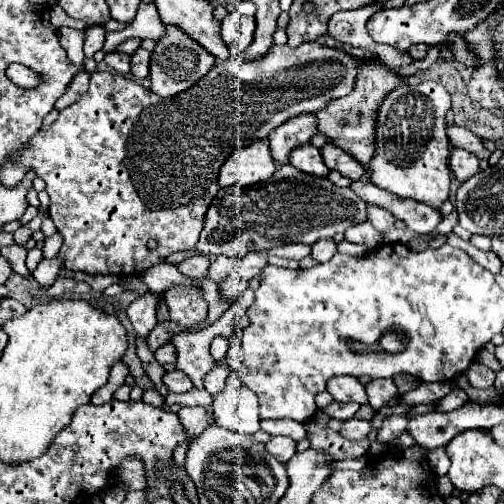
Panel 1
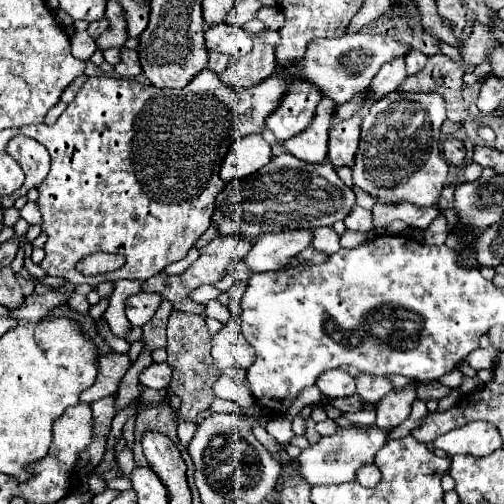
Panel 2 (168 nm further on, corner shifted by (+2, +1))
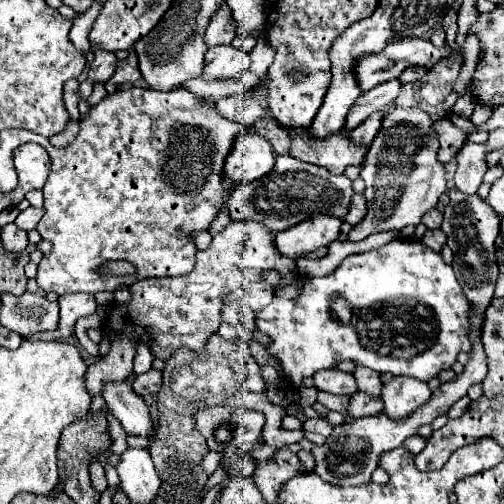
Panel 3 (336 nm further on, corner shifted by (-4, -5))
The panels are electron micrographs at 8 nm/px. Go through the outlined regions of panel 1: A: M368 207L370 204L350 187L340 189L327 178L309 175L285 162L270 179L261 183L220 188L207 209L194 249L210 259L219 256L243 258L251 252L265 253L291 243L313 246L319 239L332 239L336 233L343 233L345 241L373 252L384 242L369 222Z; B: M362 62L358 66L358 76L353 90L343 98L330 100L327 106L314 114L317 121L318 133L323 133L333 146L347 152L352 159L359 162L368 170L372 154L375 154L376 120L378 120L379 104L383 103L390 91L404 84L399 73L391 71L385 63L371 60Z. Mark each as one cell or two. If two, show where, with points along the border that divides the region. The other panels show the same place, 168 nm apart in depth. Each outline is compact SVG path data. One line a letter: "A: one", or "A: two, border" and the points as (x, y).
A: two, border (368, 222), (356, 223), (350, 226), (344, 233)
B: one

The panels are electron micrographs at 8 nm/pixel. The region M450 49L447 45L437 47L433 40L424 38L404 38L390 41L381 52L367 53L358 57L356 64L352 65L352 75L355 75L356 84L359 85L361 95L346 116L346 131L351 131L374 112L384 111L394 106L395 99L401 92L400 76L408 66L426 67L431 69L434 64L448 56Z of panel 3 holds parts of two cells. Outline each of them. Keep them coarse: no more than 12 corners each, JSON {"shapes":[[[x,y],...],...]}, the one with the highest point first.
{"shapes":[[[433,40],[390,41],[358,57],[352,75],[361,93],[400,78],[408,66],[431,69],[448,56]],[[399,78],[361,93],[346,116],[351,131],[374,112],[394,106]]]}

